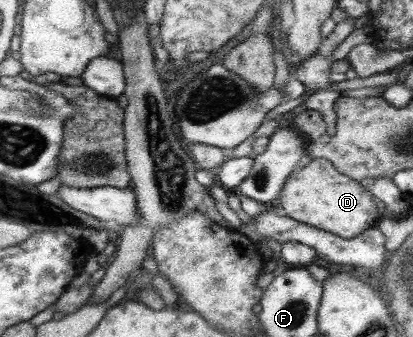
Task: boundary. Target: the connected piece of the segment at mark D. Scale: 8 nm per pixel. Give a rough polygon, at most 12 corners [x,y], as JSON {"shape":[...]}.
{"shape":[[325,158],[280,194],[286,216],[344,239],[376,226],[380,203]]}

